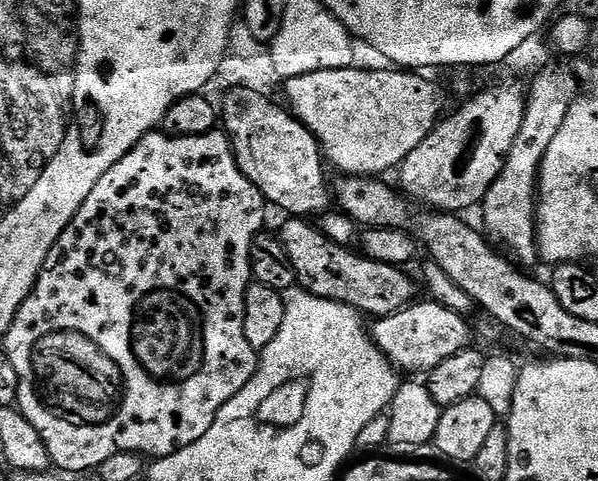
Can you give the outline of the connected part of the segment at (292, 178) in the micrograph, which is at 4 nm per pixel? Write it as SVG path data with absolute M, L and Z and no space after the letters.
M235 85L232 90L225 96L222 104L220 102L220 120L244 176L260 190L269 205L278 206L286 212L285 215L310 218L313 217L312 214L320 216L328 212L332 206L330 180L326 178L326 164L315 136L283 105L280 107L270 102L265 93L243 88L242 85Z

